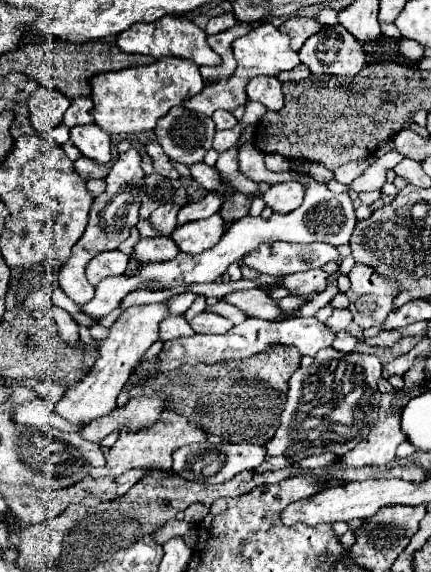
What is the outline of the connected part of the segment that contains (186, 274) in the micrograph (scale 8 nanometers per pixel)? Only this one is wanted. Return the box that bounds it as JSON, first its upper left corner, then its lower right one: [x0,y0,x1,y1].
[82,177,356,318]

